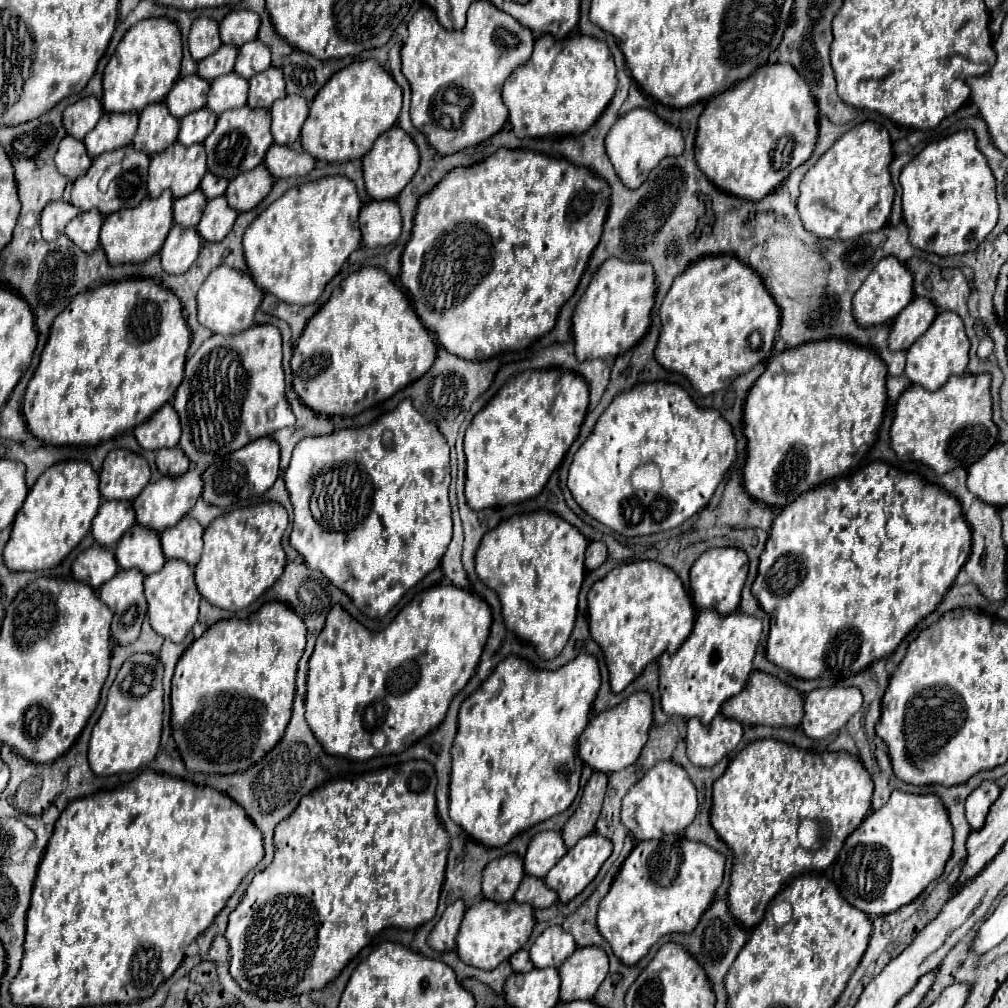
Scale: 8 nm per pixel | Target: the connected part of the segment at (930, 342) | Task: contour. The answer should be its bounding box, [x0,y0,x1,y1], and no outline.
[905,312,969,390]

